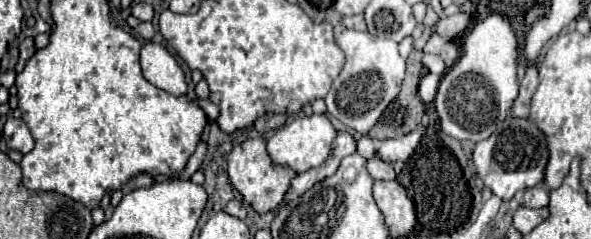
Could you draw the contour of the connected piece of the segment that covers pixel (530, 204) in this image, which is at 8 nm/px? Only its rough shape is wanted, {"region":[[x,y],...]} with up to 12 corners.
{"region":[[543,186],[525,190],[523,206],[545,208],[549,192]]}

